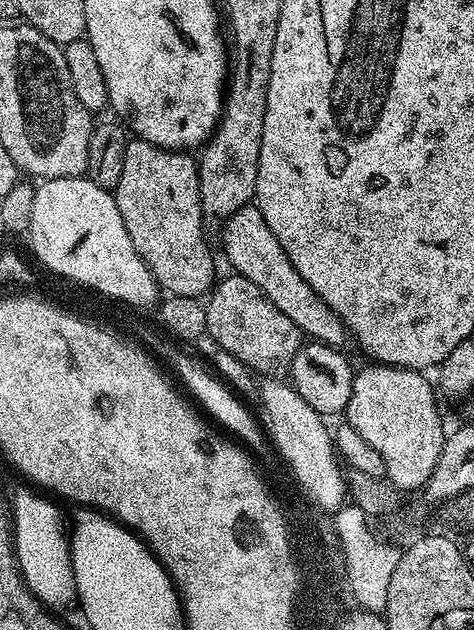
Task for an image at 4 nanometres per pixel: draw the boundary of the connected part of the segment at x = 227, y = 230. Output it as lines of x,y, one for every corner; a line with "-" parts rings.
254,204
238,209
234,215
226,218
223,229
223,253
238,276
249,279
249,283
257,283
261,291
293,323
299,328
304,338
322,341
325,345
343,347
349,341
347,328
343,321
323,300
297,275
297,267
289,263
289,255
285,255
285,247
277,243
277,235
269,231
269,223
265,223
265,215
255,208

